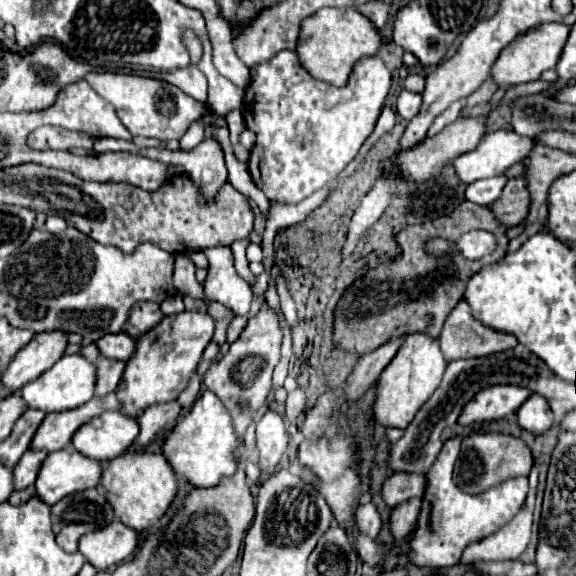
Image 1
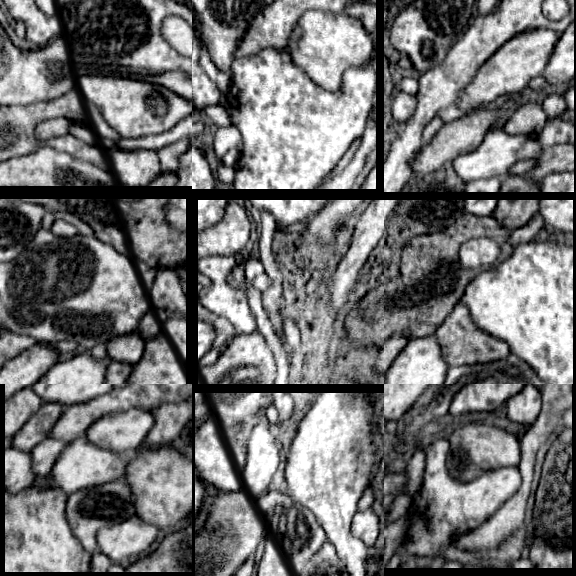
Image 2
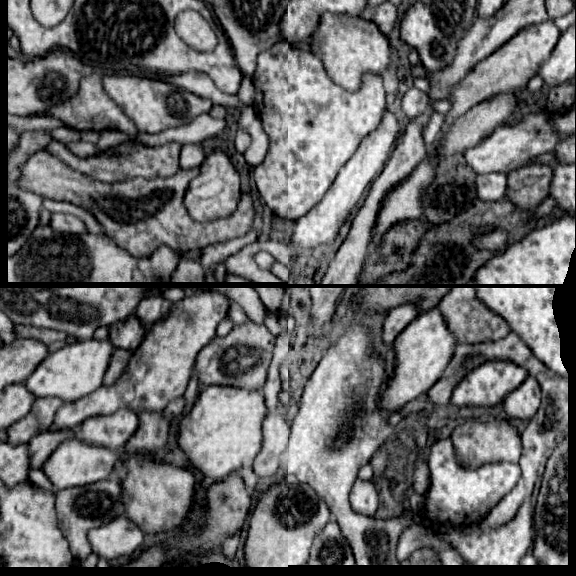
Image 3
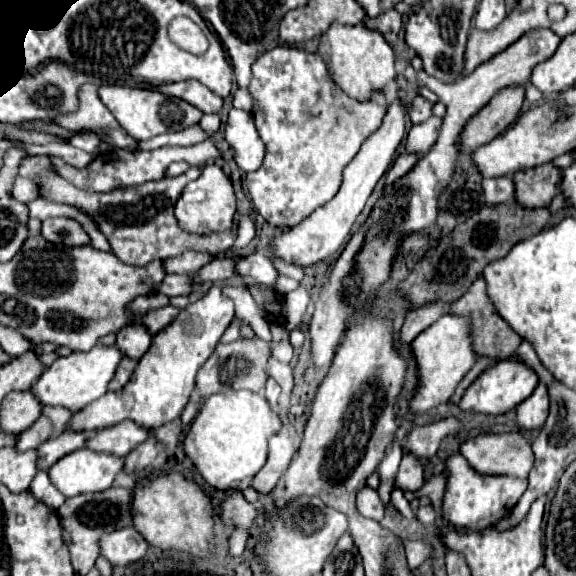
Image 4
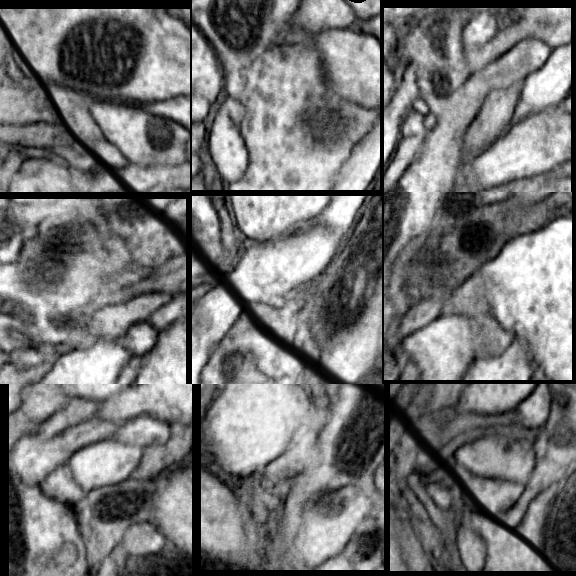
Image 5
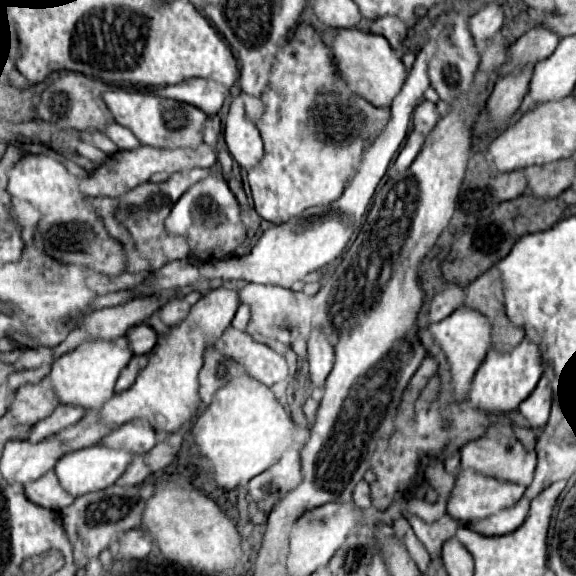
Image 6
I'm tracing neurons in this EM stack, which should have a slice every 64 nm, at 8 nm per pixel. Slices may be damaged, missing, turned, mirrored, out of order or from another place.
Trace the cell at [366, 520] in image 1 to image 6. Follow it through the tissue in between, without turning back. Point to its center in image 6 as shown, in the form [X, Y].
[361, 499]

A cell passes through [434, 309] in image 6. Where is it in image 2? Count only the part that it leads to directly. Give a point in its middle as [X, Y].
[385, 354]

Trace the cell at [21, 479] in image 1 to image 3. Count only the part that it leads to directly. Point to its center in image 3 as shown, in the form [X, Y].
[45, 443]

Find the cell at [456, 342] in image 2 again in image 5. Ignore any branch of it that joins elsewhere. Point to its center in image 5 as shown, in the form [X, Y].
[490, 340]

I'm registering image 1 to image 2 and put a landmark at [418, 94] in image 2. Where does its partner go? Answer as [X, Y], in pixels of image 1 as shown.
[425, 92]

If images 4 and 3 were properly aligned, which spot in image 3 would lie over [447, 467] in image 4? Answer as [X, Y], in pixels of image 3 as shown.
[438, 456]

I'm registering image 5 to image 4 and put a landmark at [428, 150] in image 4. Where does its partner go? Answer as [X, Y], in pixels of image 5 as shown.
[417, 163]

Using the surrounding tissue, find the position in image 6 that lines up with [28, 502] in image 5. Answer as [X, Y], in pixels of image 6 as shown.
[14, 508]

